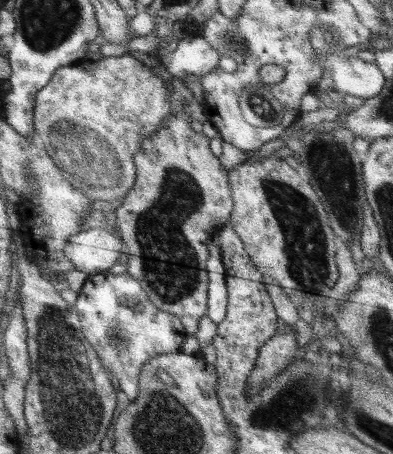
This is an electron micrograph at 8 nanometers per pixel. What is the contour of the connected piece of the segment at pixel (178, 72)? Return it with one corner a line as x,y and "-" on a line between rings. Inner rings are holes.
195,33
181,39
177,49
161,60
169,74
185,83
184,78
187,76
195,76
200,81
202,76
218,66
219,57
220,54
210,47
201,33

